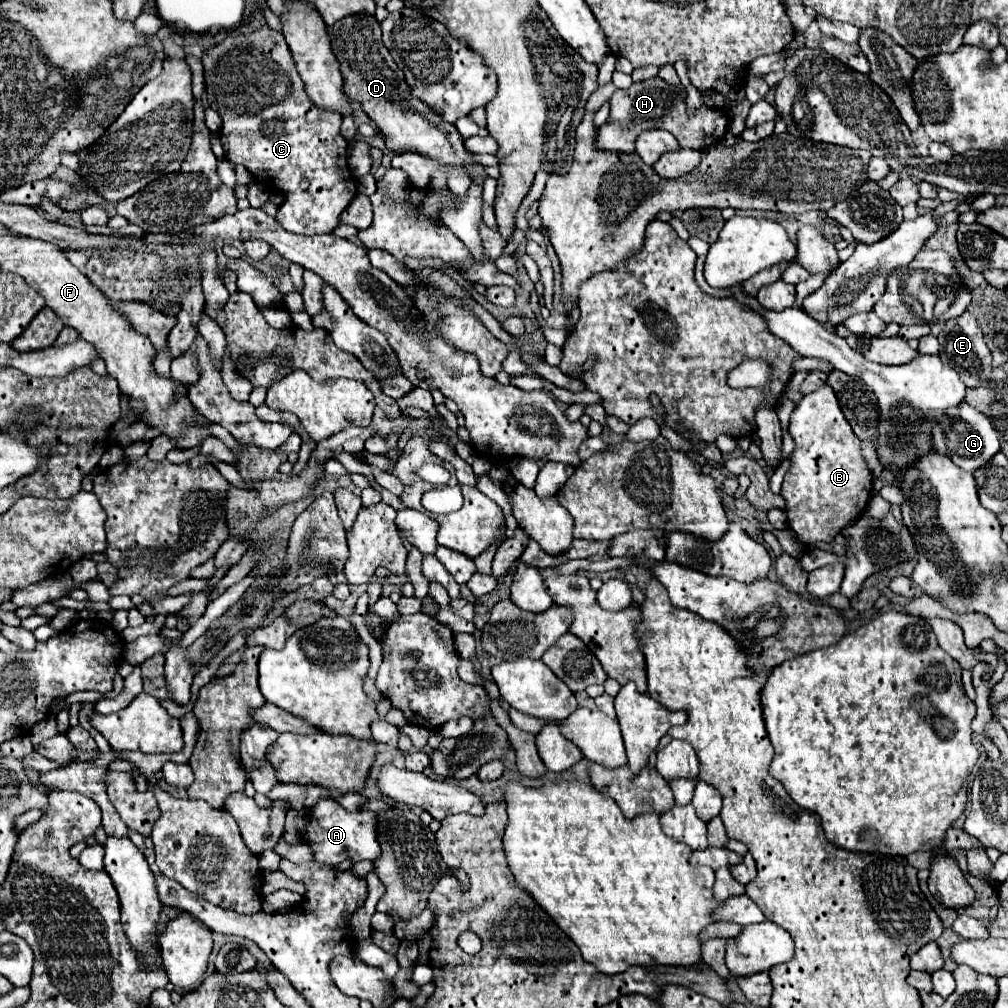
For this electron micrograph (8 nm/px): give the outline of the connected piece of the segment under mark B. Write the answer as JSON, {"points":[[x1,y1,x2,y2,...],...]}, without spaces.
{"points":[[824,383,814,393,806,395,792,411,790,417,790,435,794,439,794,451,790,455,790,469,784,475,780,495,786,501,786,517,788,529,796,535,796,539,808,547,808,551,816,549,818,543,832,543,834,537,852,521,860,519,868,507,872,497,872,475,860,455,860,439,854,435,848,425,834,391]]}

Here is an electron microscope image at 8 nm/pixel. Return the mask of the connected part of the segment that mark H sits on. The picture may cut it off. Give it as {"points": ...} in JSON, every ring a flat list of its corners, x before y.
{"points":[[652,77,640,83,632,83,630,89,616,89,610,99,610,119,598,129,598,145,604,149,616,151,634,151,634,141,640,131,646,129,666,129,670,131,680,147,706,149,712,143,720,141,728,131,728,115,722,109,710,109,706,105,698,107,694,113,688,113,686,93,680,87,670,87,660,77]]}

